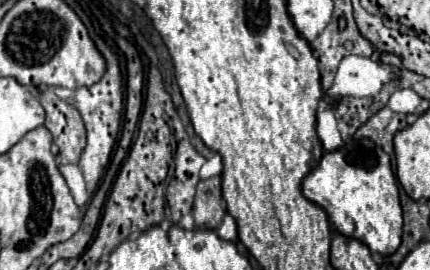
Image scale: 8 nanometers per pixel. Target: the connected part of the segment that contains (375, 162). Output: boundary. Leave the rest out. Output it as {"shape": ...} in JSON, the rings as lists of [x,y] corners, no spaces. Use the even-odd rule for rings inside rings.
{"shape":[[[350,140],[342,148],[326,152],[318,166],[302,180],[304,196],[322,206],[332,226],[350,238],[358,238],[372,252],[392,254],[402,240],[402,208],[396,178],[388,154],[372,140]]]}

